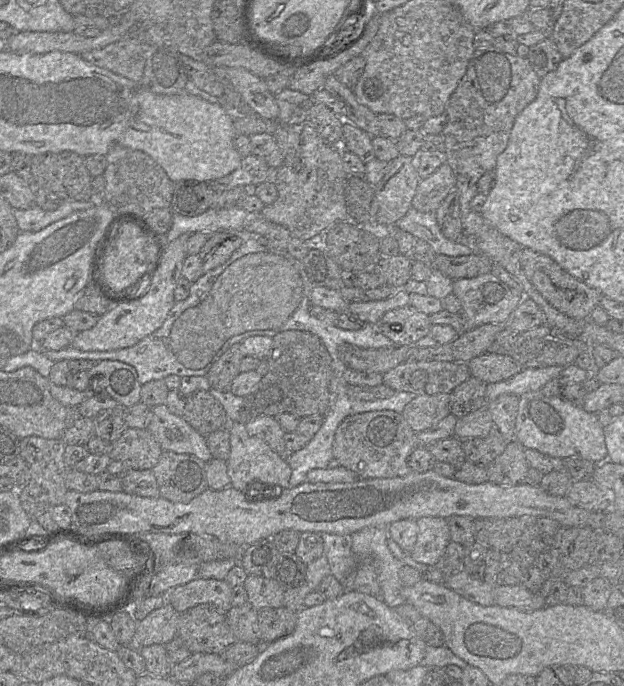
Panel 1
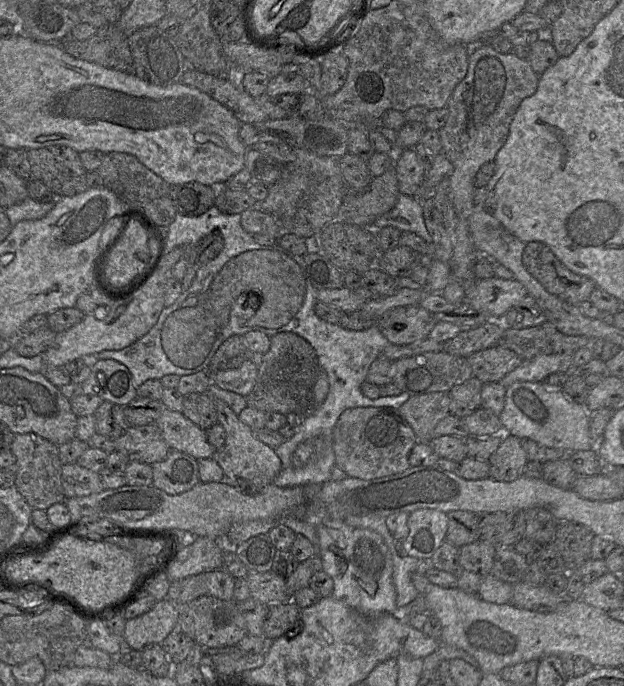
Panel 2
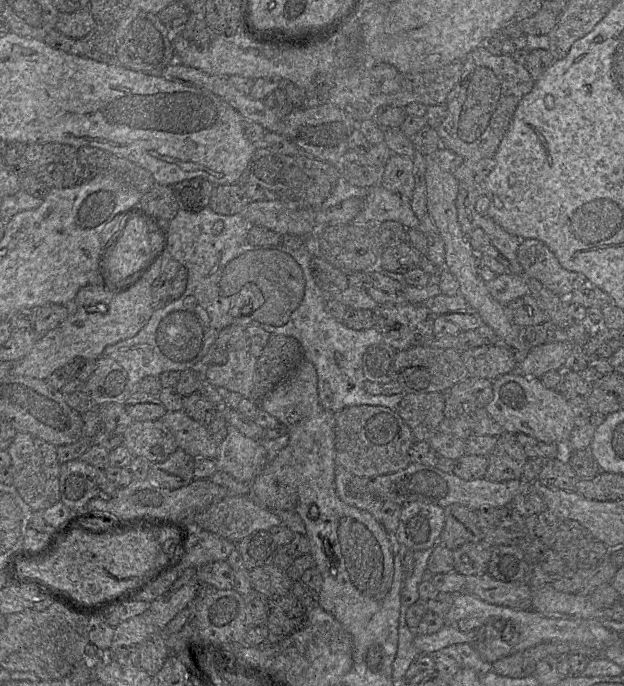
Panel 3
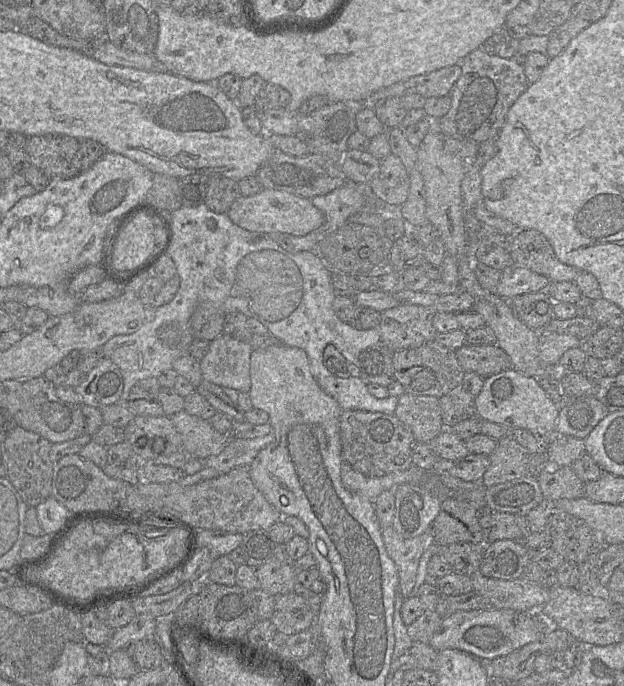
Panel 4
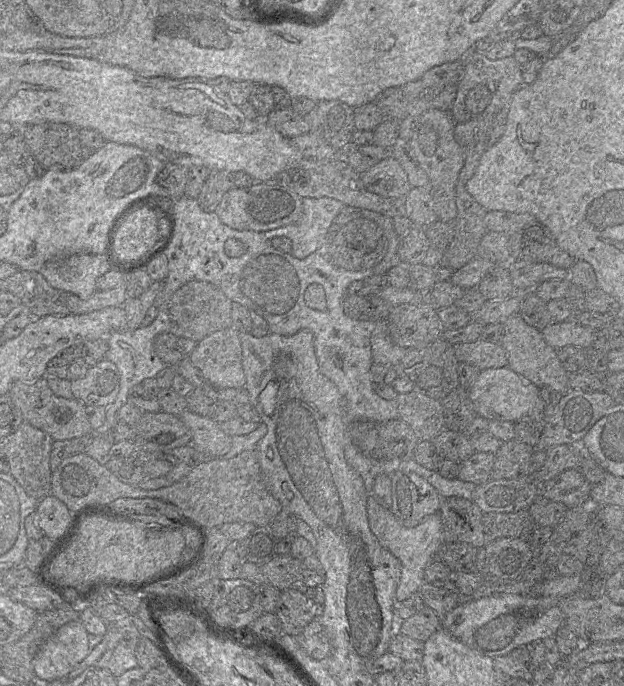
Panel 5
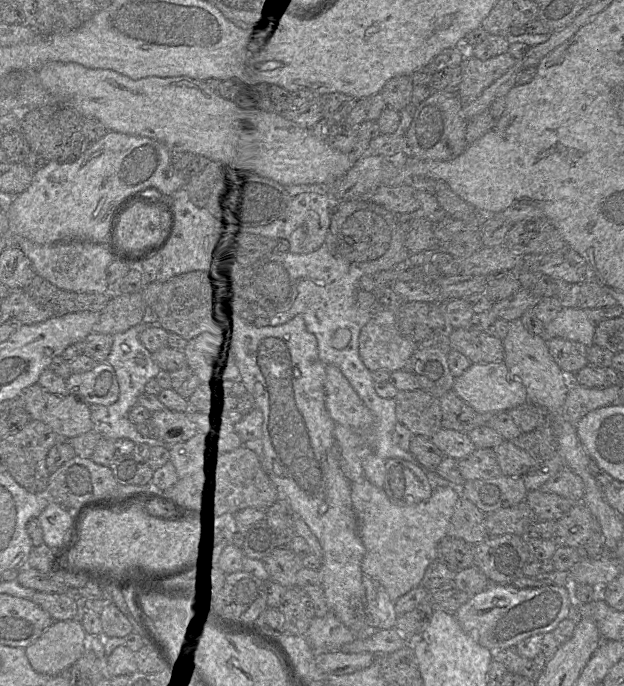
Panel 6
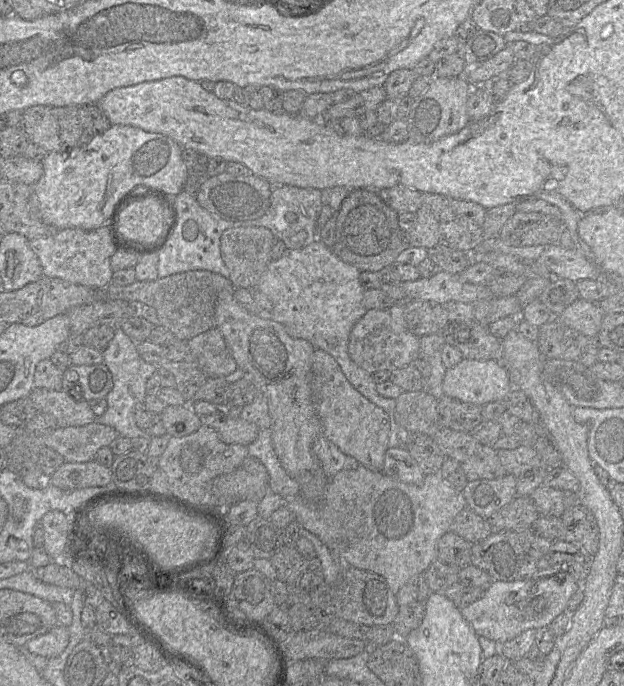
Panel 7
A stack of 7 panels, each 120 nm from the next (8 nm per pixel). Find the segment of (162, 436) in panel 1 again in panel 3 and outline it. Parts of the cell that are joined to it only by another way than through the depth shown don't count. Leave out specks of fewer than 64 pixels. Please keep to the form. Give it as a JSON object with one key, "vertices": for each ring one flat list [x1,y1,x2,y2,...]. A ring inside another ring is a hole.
{"vertices":[[183,410,165,412,161,421,173,434,177,447,193,458,215,459,218,444,206,426,189,417]]}

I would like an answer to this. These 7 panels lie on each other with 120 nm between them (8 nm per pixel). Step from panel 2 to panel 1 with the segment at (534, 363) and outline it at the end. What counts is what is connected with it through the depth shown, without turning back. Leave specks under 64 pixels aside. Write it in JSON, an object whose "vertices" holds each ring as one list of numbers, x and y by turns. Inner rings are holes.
{"vertices":[[550,366,545,368,524,368,513,377,501,382,486,385,486,407,503,394,521,396,528,392,540,391,554,378,558,378,564,367]]}

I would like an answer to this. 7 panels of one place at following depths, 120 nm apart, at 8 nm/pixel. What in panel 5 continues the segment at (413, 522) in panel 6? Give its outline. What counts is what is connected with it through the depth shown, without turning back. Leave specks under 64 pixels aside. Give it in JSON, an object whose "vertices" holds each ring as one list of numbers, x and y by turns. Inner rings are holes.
{"vertices":[[374,496,367,498,367,517,369,527,382,547,389,550,401,563,401,577,395,593,397,603,419,592,425,582,425,568,432,561,443,541,443,529,440,514,433,513,425,517,414,527,403,526,393,513,381,506]]}

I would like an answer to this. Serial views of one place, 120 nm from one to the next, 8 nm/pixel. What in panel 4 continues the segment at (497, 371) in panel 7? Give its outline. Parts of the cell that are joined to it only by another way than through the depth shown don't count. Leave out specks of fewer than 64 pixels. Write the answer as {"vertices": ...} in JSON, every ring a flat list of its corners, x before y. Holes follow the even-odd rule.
{"vertices":[[511,368,482,378,482,389,475,397,476,416,481,420,500,424,509,430,520,428,544,435,556,433,559,405,545,394,535,377,526,376]]}

